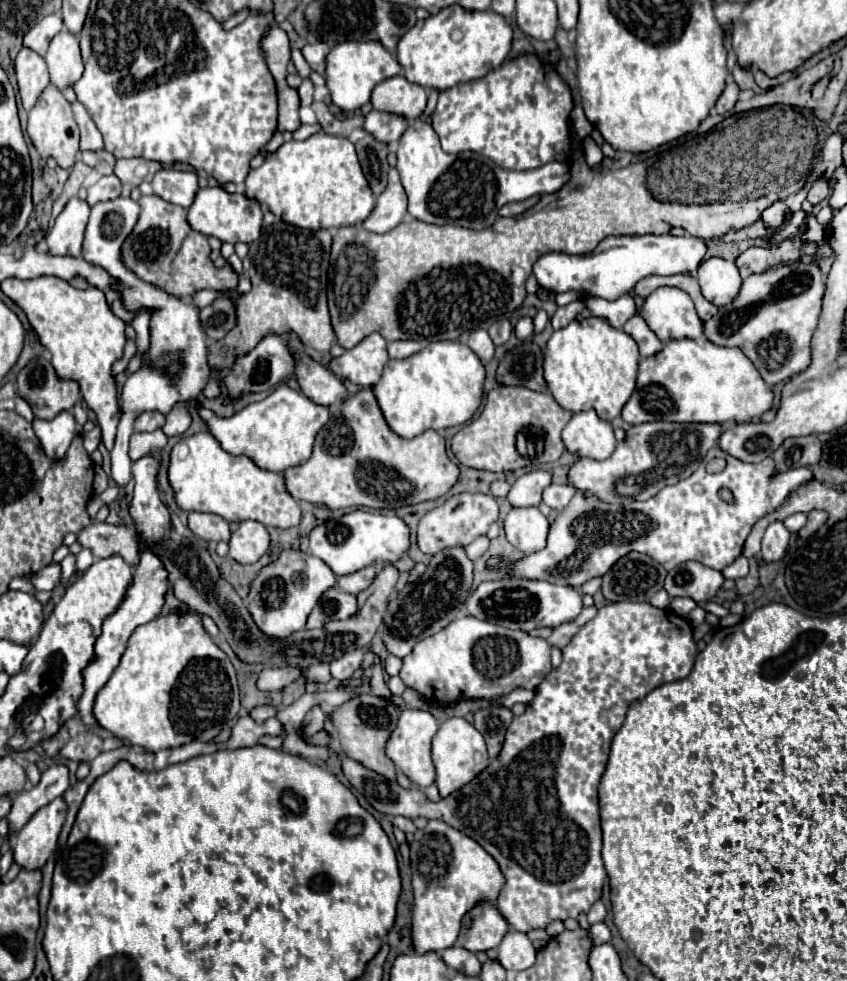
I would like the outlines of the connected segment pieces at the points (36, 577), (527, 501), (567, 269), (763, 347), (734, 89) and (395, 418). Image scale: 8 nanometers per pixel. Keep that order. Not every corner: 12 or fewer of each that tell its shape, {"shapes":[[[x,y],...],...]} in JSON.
{"shapes":[[[47,565],[23,577],[35,591],[53,591],[61,573],[59,565]],[[547,469],[521,475],[507,495],[513,507],[537,507],[551,485]],[[605,237],[533,265],[553,293],[617,299],[647,275],[691,273],[707,241]],[[817,263],[751,275],[703,323],[775,383],[811,363]],[[729,81],[723,89],[715,111],[727,113],[739,99],[739,87]],[[437,341],[389,359],[373,393],[411,439],[469,421],[485,367]]]}

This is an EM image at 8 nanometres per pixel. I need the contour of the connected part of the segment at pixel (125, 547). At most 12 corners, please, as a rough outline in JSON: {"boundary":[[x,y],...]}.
{"boundary":[[91,523],[77,543],[97,559],[119,555],[139,561],[135,527]]}

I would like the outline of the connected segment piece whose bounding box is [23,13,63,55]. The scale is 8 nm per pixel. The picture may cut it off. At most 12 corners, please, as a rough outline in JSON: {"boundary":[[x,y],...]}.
{"boundary":[[59,13],[43,17],[23,39],[39,55],[63,29]]}

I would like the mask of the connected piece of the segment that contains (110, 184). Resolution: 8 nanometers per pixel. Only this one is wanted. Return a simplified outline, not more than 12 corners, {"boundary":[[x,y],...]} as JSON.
{"boundary":[[115,175],[87,189],[87,203],[117,199],[121,181]]}

